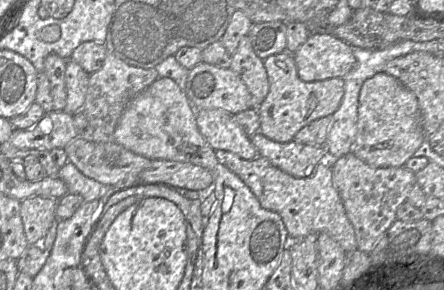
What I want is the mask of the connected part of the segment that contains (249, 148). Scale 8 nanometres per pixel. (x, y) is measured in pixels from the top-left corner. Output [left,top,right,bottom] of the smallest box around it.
[196,109,258,160]

